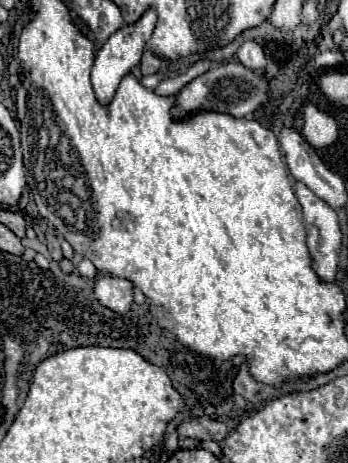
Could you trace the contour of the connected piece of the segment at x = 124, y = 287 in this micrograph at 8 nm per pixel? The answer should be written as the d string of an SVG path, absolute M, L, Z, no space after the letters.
M102 276L94 284L94 296L102 306L124 314L134 302L134 284L126 278Z

